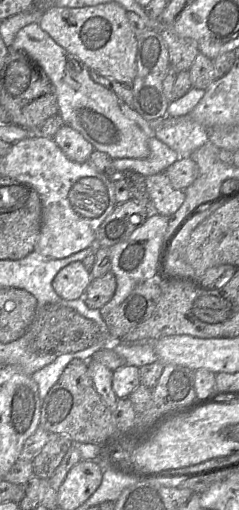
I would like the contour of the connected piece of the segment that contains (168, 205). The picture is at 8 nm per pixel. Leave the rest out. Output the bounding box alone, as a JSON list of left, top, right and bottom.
[145,172,185,217]

